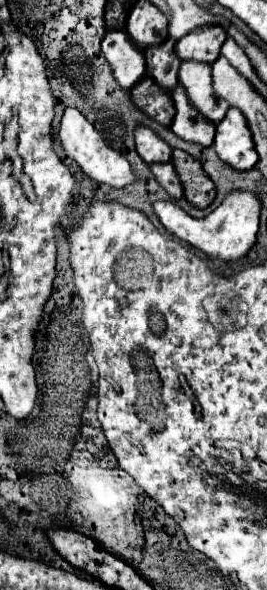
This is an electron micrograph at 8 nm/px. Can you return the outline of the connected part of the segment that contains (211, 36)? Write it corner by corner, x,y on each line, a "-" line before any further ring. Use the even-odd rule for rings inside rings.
221,26
197,28
197,32
191,32
189,36
185,36
185,40
179,40
175,44
175,54
181,60
213,64
213,60
219,58
219,50
225,40
227,34
225,30
221,30

